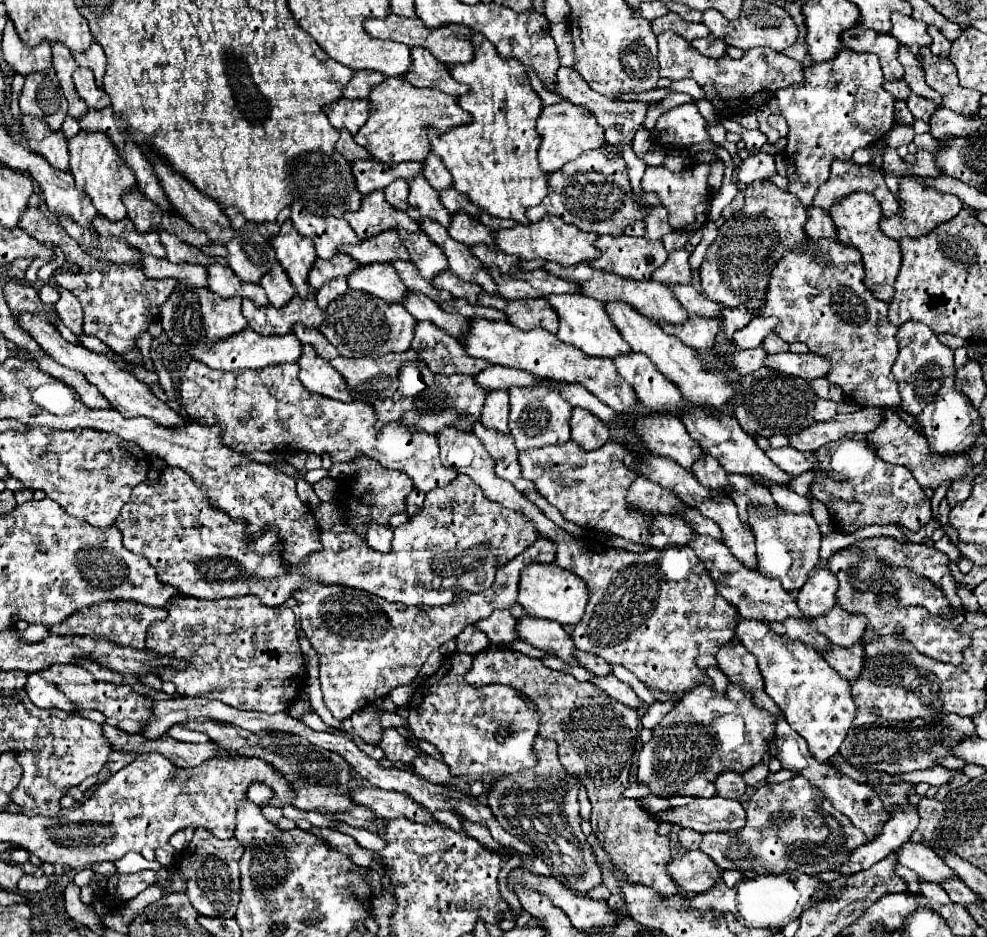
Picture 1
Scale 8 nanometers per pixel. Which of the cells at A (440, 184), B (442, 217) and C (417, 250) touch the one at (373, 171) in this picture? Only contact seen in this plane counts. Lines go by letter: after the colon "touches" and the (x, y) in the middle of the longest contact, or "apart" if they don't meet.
A: touches (424, 168)
B: touches (415, 177)
C: apart

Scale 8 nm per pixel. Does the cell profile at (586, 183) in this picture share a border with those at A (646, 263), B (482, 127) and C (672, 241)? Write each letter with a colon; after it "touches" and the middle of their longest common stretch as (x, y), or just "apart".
A: touches (611, 235)
B: touches (540, 202)
C: apart

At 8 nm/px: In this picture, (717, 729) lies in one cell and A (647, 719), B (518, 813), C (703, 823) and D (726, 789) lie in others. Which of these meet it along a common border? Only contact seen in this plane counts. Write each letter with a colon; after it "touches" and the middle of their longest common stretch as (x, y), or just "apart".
A: touches (663, 717)
B: apart
C: touches (706, 797)
D: touches (721, 772)

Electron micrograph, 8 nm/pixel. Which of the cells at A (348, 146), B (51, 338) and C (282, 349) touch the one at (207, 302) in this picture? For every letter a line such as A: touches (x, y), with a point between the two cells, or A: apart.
A: apart
B: apart
C: touches (219, 341)

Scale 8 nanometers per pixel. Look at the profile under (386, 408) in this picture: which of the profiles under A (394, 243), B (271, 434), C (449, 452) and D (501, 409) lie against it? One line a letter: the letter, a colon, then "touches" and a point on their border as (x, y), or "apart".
A: apart
B: touches (397, 422)
C: touches (453, 427)
D: touches (482, 406)

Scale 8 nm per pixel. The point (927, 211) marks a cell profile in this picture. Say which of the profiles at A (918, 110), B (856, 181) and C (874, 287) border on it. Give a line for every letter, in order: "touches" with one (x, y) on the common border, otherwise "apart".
A: apart
B: touches (891, 215)
C: touches (883, 232)

